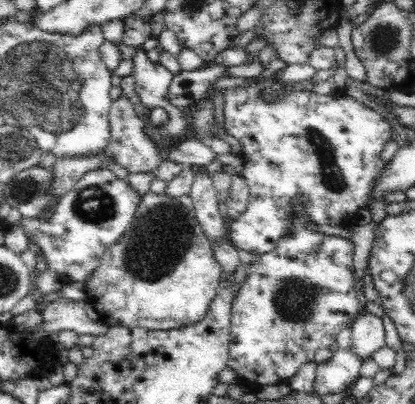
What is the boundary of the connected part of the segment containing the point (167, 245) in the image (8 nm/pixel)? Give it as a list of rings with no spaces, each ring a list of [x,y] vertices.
[[[150,190],[147,194],[142,195],[141,202],[138,204],[138,209],[135,213],[135,218],[133,218],[129,228],[125,230],[123,236],[115,244],[111,244],[107,248],[101,260],[99,260],[97,268],[87,276],[87,280],[83,280],[83,283],[85,285],[86,298],[93,305],[93,308],[97,310],[100,316],[99,320],[103,324],[141,327],[149,331],[164,331],[189,326],[203,320],[212,300],[217,294],[222,274],[221,265],[219,265],[217,259],[214,257],[213,248],[211,248],[211,245],[209,245],[206,237],[203,235],[195,216],[190,215],[188,210],[175,197],[169,196],[166,193],[157,194]]]

